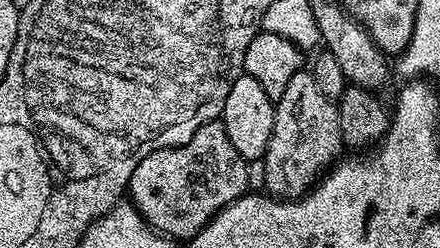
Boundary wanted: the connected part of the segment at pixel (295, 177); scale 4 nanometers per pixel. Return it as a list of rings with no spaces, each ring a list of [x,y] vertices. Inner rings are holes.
[[[300,72],[292,76],[288,88],[284,88],[284,96],[274,103],[272,140],[268,140],[266,154],[260,160],[265,189],[283,200],[302,197],[334,165],[339,157],[338,149],[343,146],[335,99],[324,96],[324,92],[316,88],[313,73]]]

